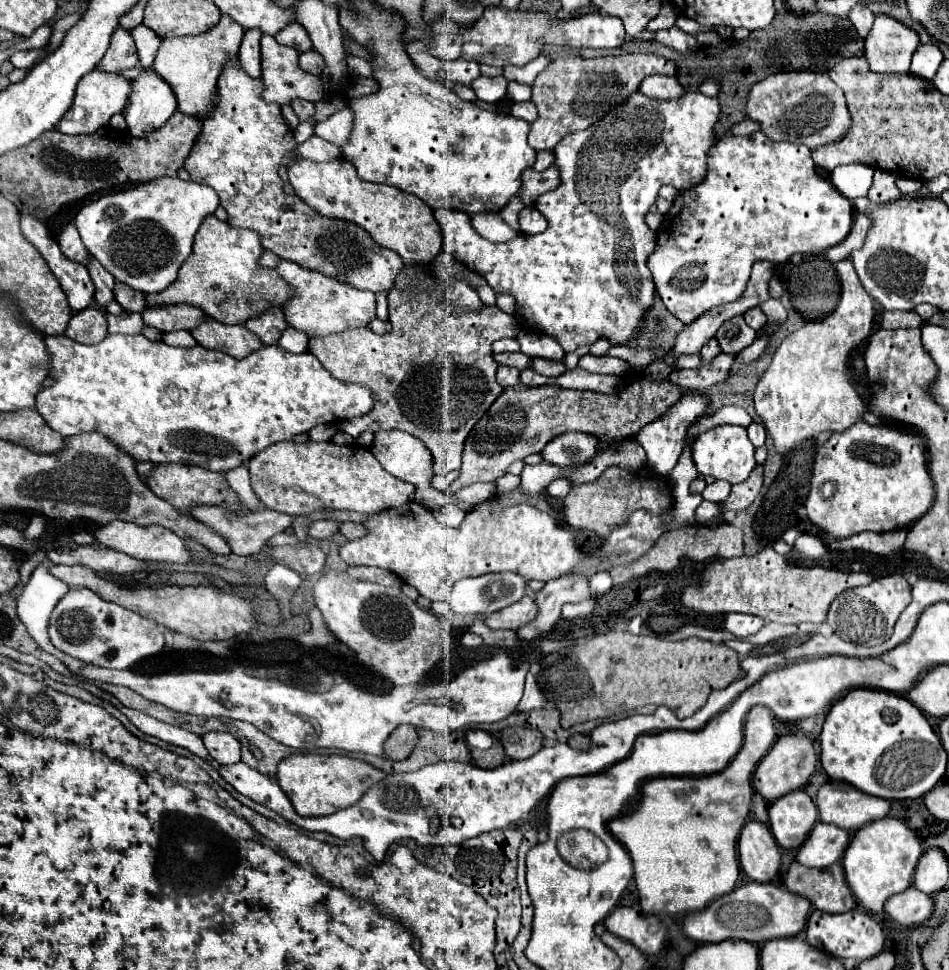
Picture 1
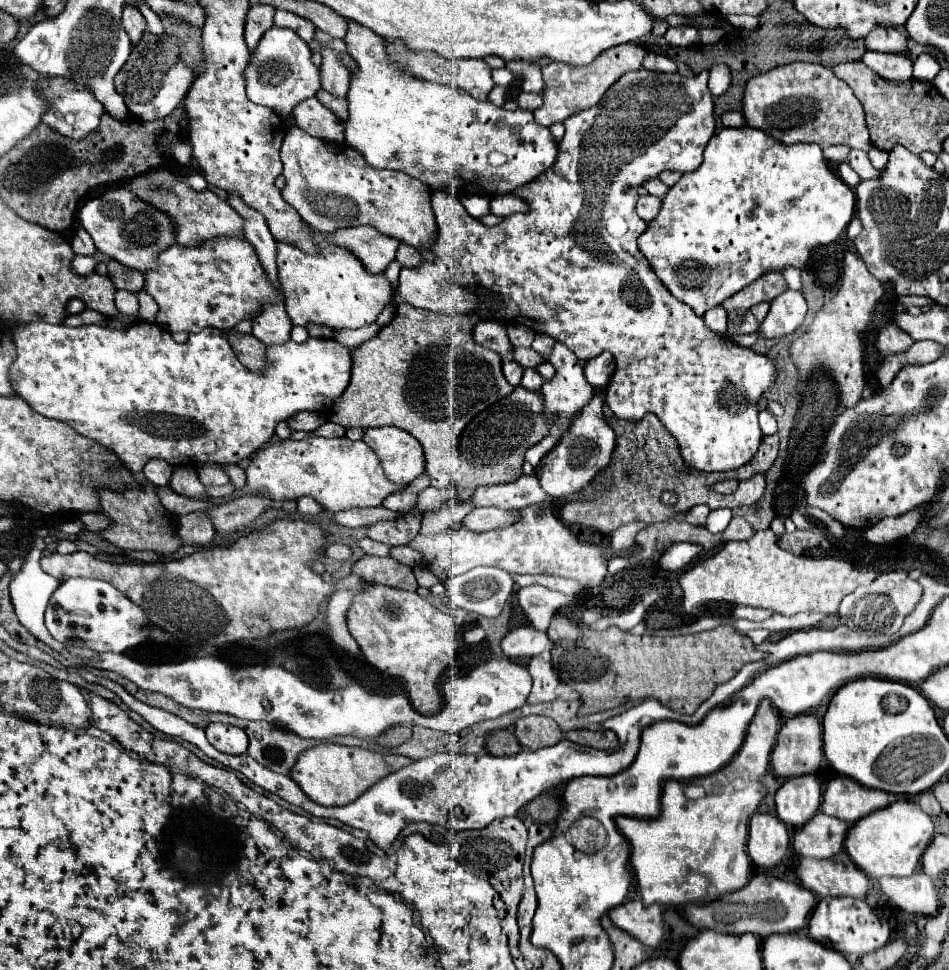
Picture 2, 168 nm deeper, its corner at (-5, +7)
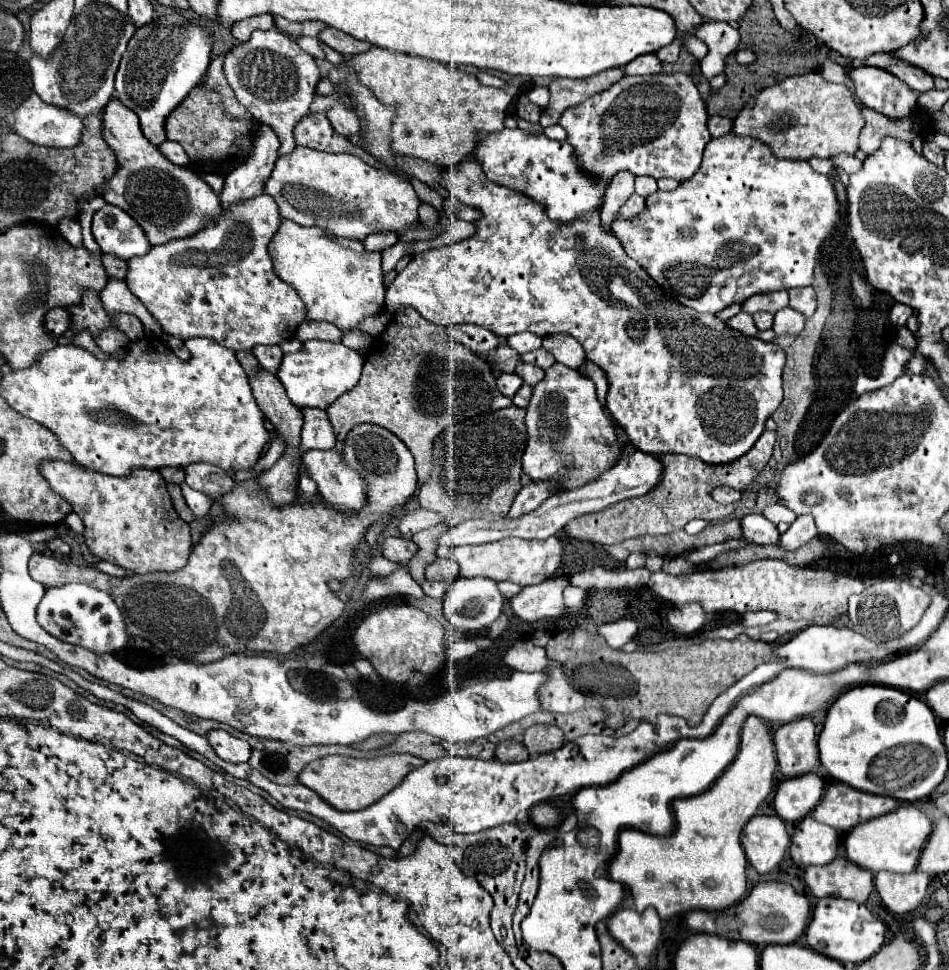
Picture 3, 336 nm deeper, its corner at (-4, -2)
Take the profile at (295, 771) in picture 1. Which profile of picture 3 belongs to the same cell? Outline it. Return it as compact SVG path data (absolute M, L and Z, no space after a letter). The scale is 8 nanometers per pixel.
M328 755L324 759L316 759L308 763L298 775L298 781L308 789L312 789L320 799L324 799L328 805L332 805L338 811L360 811L376 803L386 793L390 793L412 769L422 767L424 763L426 761L414 755L384 755L376 759Z

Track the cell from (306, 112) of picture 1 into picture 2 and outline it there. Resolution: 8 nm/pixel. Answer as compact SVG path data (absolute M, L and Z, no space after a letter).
M307 98L293 110L295 124L307 134L327 140L327 142L343 142L345 124L325 108L317 98Z

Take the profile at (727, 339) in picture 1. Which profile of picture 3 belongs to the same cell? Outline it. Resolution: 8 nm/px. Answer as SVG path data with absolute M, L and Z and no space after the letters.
M740 311L740 313L734 315L732 319L728 319L726 325L728 325L730 329L740 331L742 335L748 335L748 337L752 337L752 335L758 333L758 329L756 329L756 325L754 325L754 321L752 321L752 315L748 315L748 313L744 313L744 311Z

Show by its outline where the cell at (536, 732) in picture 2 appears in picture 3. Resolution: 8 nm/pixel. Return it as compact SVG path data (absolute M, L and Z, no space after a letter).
M532 725L524 733L524 745L530 757L556 751L564 745L564 735L554 725Z

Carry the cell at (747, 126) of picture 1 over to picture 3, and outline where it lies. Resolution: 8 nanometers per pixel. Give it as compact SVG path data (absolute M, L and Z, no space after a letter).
M710 117L708 129L710 129L712 137L720 137L720 135L726 135L732 131L732 121L728 117Z

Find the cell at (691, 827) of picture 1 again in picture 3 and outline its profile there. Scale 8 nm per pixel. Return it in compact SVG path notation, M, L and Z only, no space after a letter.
M748 717L740 737L740 751L732 765L718 777L718 781L706 789L704 793L688 799L676 799L672 803L672 811L676 817L676 827L672 835L658 837L648 835L636 829L624 829L618 837L618 853L614 861L610 861L608 875L612 881L626 885L634 897L636 911L644 911L646 907L654 907L662 919L668 919L678 913L686 913L692 909L704 911L720 911L730 905L736 905L740 899L746 897L746 855L740 843L744 825L756 815L760 803L768 797L774 783L776 771L776 757L774 757L774 743L770 727L760 717Z

